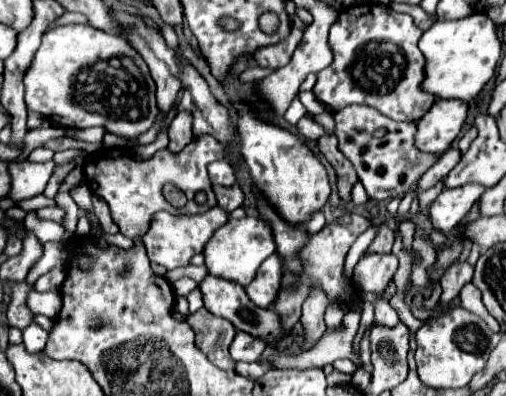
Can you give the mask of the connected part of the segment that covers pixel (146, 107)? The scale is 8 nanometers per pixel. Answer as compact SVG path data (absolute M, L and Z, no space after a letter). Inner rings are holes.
M63 25L55 27L43 35L43 43L25 75L25 103L29 111L37 111L45 115L49 121L71 127L71 129L85 129L85 127L103 127L107 133L117 137L133 139L157 121L157 103L155 103L155 83L149 75L147 63L141 55L119 35L99 31L91 25ZM113 61L113 71L85 71L85 69L103 69L105 63Z

